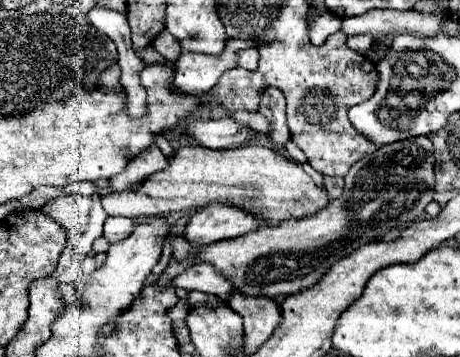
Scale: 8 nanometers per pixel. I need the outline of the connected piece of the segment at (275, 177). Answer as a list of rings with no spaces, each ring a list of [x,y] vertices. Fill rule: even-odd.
[[[192,145],[192,147],[182,147],[178,153],[174,153],[174,157],[168,161],[168,167],[164,171],[150,175],[142,185],[138,185],[136,191],[110,193],[102,197],[102,203],[108,215],[122,215],[122,217],[134,217],[134,219],[144,217],[144,215],[166,215],[170,211],[204,207],[210,203],[226,203],[226,205],[244,209],[248,213],[254,213],[254,217],[274,227],[274,223],[282,223],[286,219],[304,219],[318,213],[322,207],[326,207],[326,203],[330,203],[330,197],[324,189],[312,183],[312,179],[302,171],[300,165],[288,163],[274,149],[268,149],[262,145],[242,145],[236,149],[214,151],[200,145]]]

